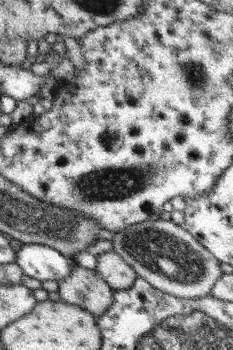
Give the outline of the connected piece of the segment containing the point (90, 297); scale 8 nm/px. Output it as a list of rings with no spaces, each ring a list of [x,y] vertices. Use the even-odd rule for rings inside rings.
[[[75,264],[71,274],[57,284],[60,302],[85,309],[94,319],[111,306],[113,290],[94,270]]]

